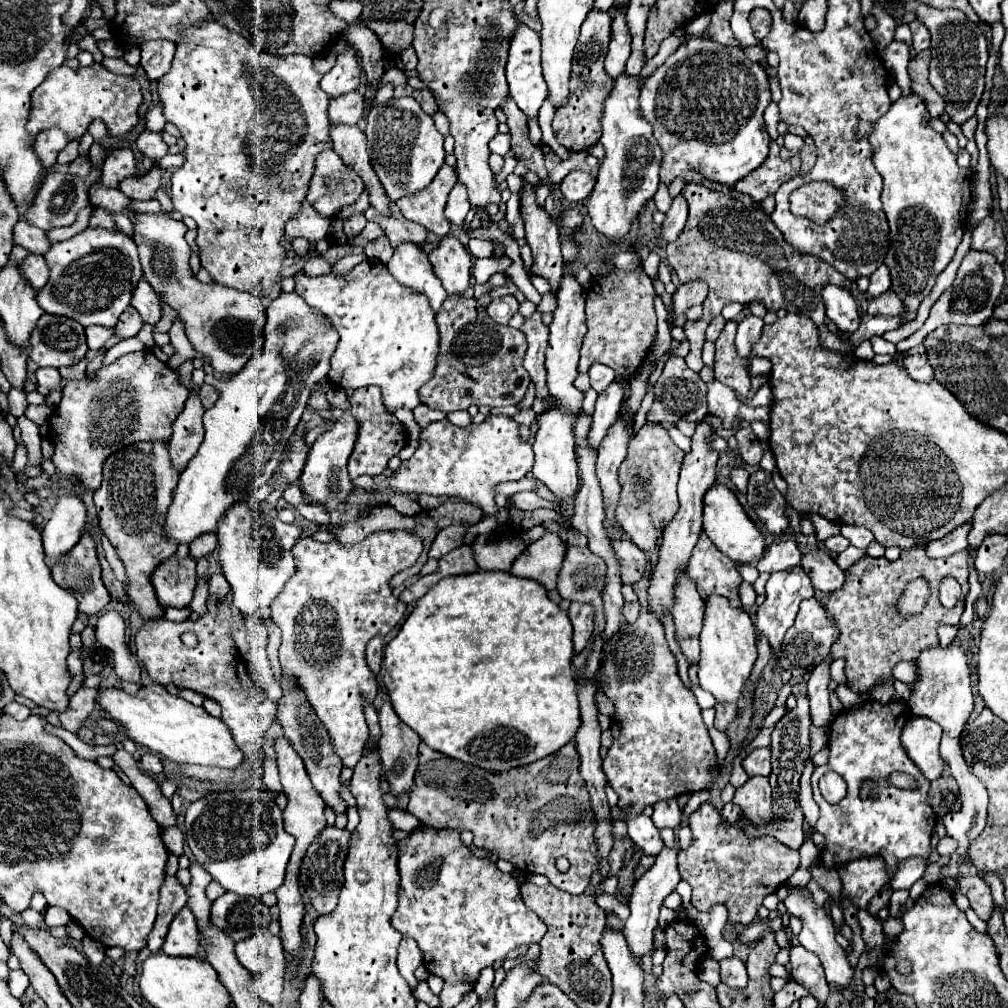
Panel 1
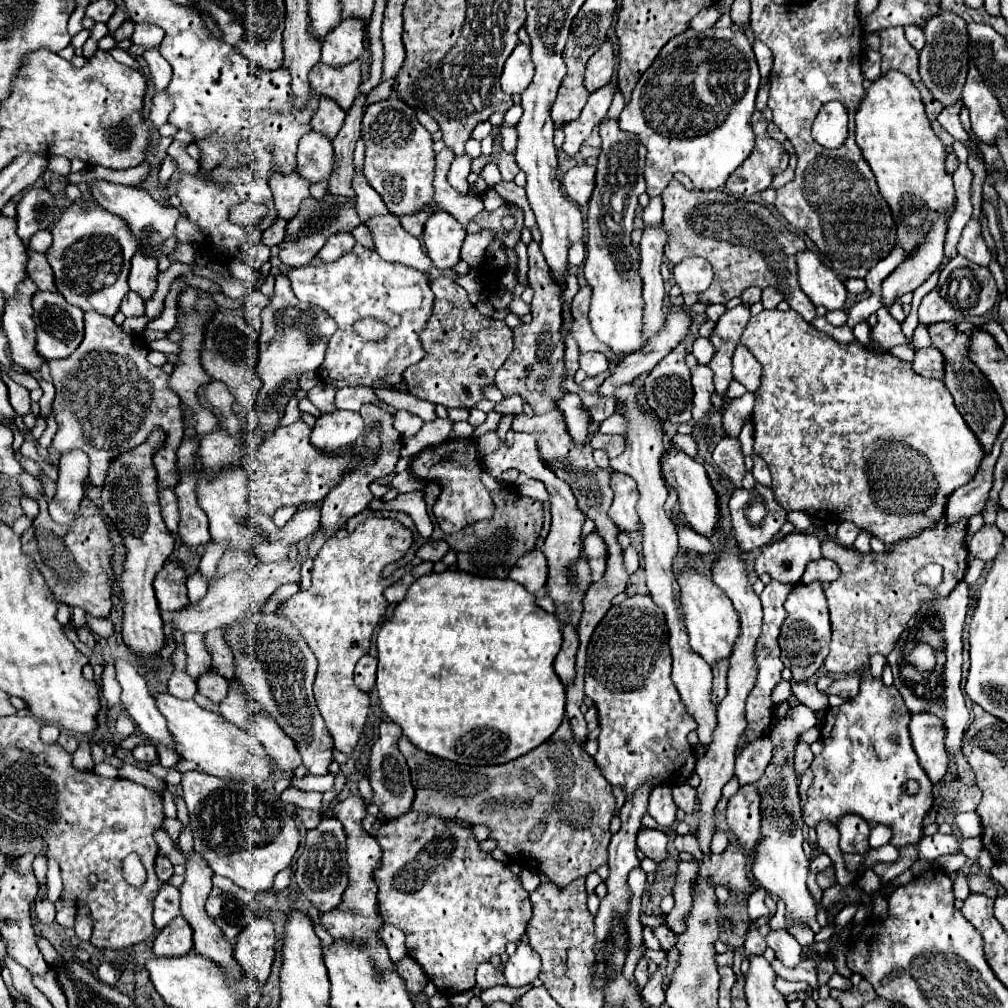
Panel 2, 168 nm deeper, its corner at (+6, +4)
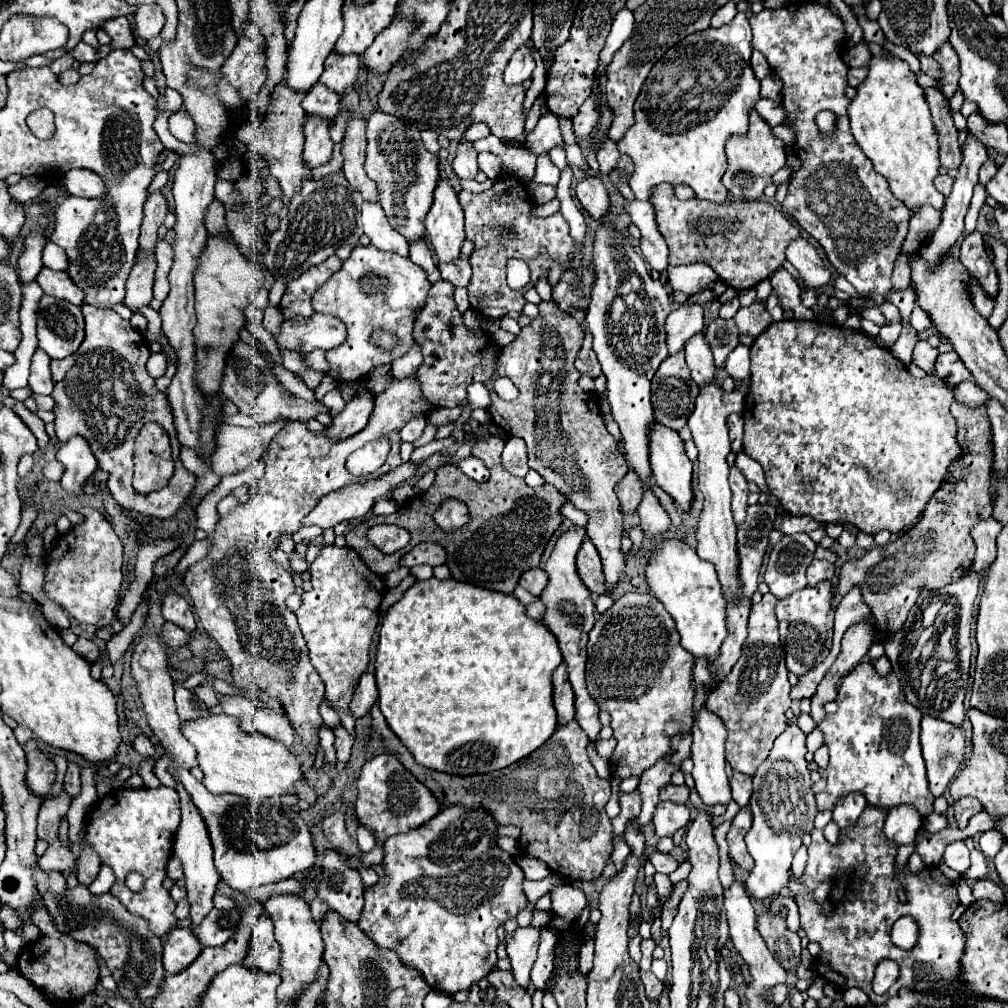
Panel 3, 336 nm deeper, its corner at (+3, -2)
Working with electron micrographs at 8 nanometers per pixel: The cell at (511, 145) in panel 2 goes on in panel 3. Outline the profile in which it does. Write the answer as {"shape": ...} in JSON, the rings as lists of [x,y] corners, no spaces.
{"shape":[[[537,97],[535,103],[533,103],[533,107],[531,108],[531,111],[529,112],[529,115],[527,115],[526,117],[524,134],[527,135],[535,128],[540,118],[540,109],[541,109],[541,105],[543,104],[544,101],[540,97]]]}

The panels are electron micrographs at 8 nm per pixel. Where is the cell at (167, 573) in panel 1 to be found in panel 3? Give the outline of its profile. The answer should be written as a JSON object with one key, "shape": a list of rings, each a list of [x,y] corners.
{"shape":[[[167,593],[163,597],[163,617],[165,621],[171,621],[183,629],[187,629],[189,633],[195,631],[195,615],[193,615],[193,607],[187,599],[183,599],[177,593]]]}

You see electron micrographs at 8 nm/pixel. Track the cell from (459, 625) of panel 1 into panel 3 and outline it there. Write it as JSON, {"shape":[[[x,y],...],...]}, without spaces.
{"shape":[[[431,577],[409,587],[381,621],[375,657],[379,707],[419,765],[459,775],[491,773],[527,757],[555,733],[551,671],[561,661],[557,637],[543,621],[527,617],[515,595]]]}

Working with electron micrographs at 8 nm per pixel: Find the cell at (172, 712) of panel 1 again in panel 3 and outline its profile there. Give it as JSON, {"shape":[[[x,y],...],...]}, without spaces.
{"shape":[[[209,715],[181,723],[183,737],[195,747],[197,763],[203,771],[203,783],[211,793],[235,793],[251,799],[281,797],[295,793],[295,781],[299,781],[299,761],[289,749],[283,749],[279,741],[257,733],[243,733],[239,723],[231,715]]]}

